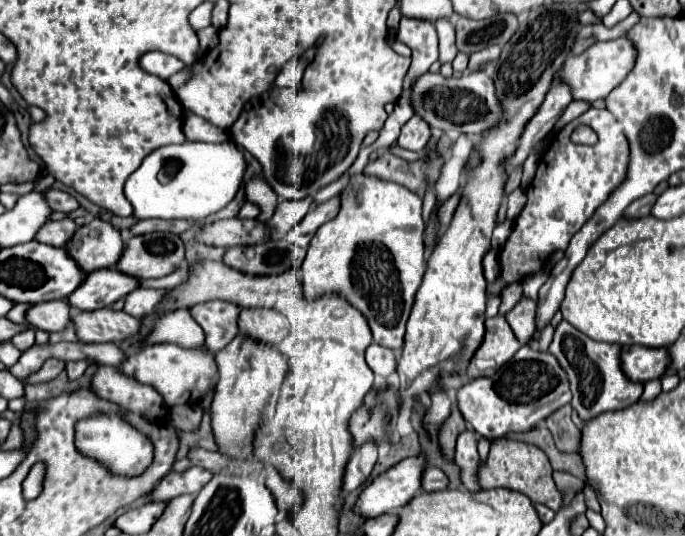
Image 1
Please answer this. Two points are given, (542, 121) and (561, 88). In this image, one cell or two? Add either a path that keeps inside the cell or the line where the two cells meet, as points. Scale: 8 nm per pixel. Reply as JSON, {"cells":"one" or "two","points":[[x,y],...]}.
{"cells":"one","points":[[553,113]]}

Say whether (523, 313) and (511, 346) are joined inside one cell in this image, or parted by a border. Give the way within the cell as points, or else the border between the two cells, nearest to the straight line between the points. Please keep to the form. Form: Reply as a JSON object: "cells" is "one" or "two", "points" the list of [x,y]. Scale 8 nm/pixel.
{"cells":"two","points":[[504,316],[522,346]]}

